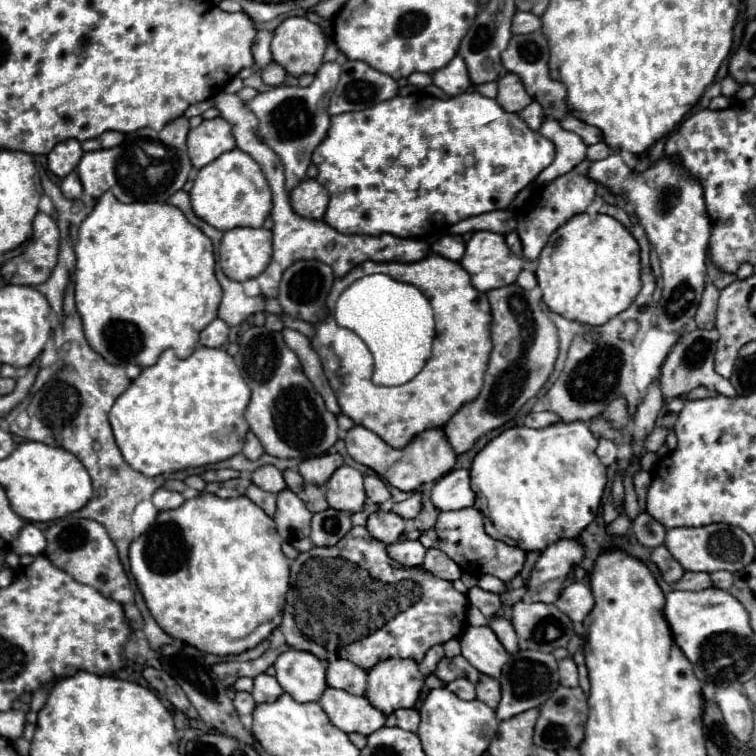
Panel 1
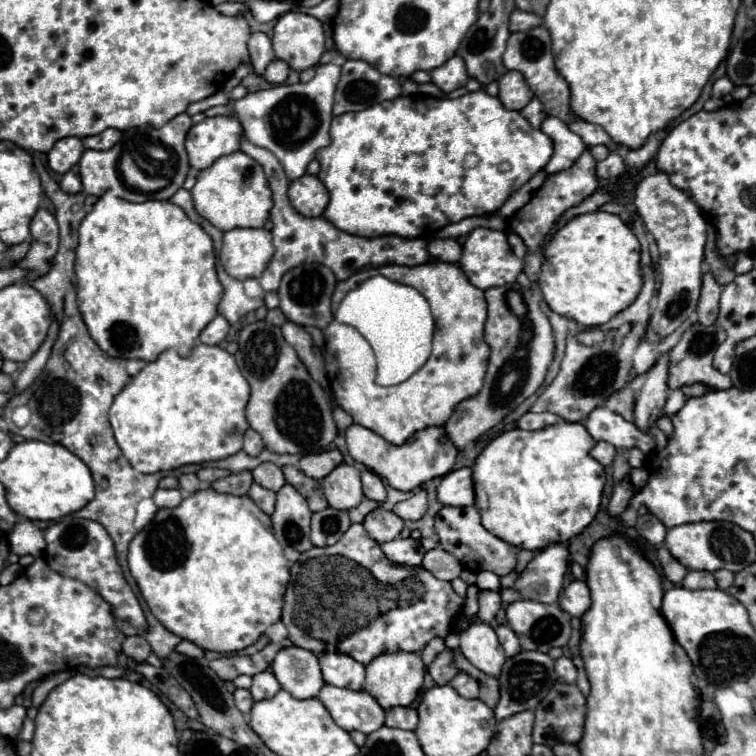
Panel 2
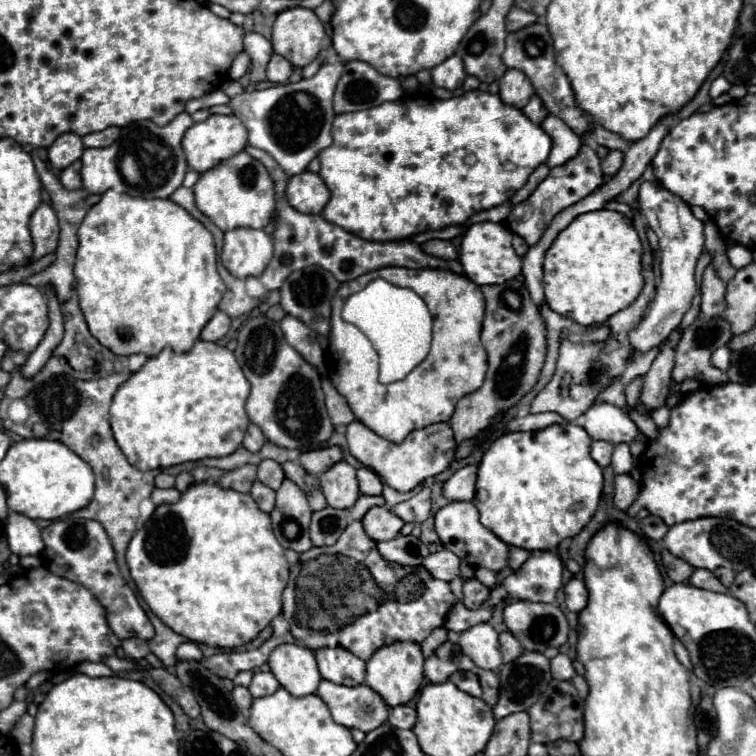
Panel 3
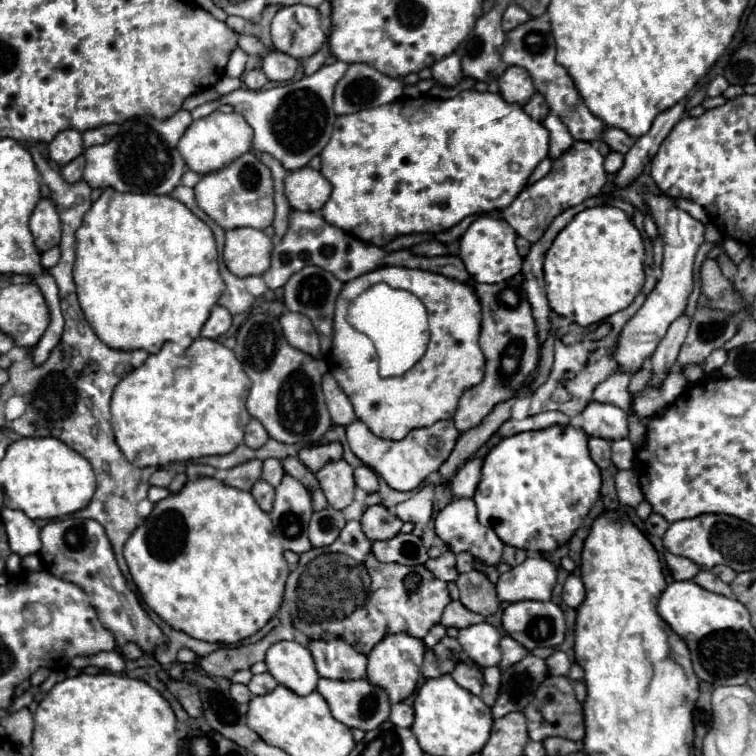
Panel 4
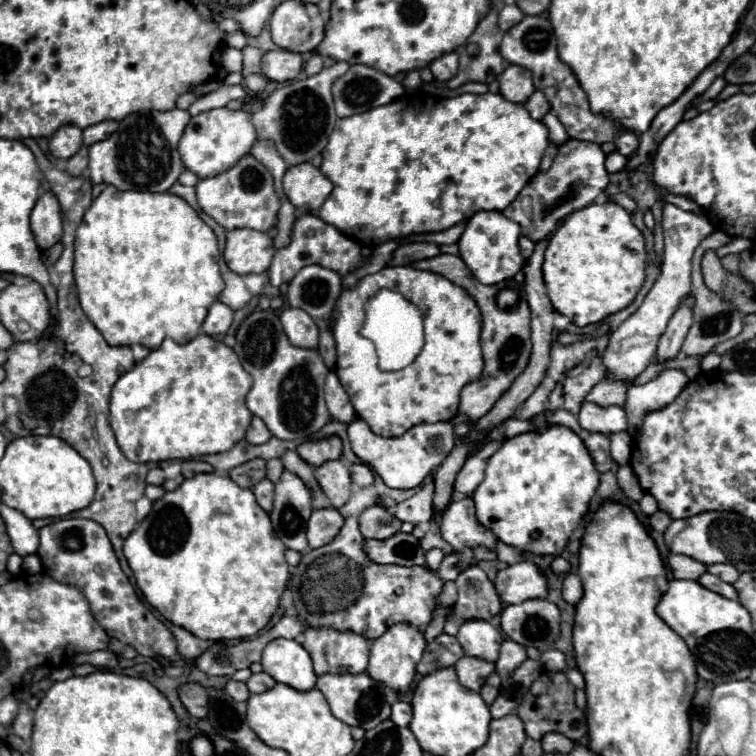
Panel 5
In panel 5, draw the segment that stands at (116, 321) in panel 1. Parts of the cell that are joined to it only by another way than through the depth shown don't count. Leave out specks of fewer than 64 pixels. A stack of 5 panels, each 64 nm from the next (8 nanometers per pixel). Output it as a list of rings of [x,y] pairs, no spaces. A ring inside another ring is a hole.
[[[106,186],[86,210],[76,230],[74,247],[74,284],[80,306],[110,346],[140,344],[156,350],[164,338],[186,344],[200,334],[212,302],[224,290],[218,268],[220,252],[212,228],[180,196],[170,192],[120,192],[114,186]]]

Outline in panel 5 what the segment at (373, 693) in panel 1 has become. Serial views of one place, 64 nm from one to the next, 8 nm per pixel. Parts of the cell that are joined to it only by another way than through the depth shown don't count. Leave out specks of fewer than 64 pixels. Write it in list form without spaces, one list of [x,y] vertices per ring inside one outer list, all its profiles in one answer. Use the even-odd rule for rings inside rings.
[[[396,624],[390,626],[380,638],[376,638],[370,646],[370,664],[368,664],[368,676],[380,684],[386,684],[396,694],[404,694],[412,688],[412,682],[416,678],[416,666],[424,654],[426,640],[422,632],[418,632],[414,626],[408,624]]]

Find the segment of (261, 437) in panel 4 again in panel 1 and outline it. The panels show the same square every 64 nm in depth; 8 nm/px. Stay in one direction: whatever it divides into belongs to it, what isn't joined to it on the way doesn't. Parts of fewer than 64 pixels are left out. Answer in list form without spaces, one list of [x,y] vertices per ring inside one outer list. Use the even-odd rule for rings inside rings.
[[[252,432],[246,434],[246,442],[244,442],[244,450],[242,450],[242,454],[244,454],[248,460],[256,460],[256,458],[260,458],[260,456],[264,454],[264,448],[260,446],[258,438],[256,438]]]

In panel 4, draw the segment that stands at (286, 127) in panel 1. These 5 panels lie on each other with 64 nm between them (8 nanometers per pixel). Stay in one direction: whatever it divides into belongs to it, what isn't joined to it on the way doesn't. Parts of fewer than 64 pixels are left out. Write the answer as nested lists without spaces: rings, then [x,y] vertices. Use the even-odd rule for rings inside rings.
[[[334,62],[322,66],[312,76],[304,76],[298,82],[288,82],[286,86],[276,86],[270,90],[240,88],[222,96],[218,102],[210,102],[194,108],[192,118],[200,120],[212,114],[214,108],[218,108],[220,104],[230,104],[234,112],[244,116],[244,120],[252,126],[254,130],[252,148],[274,156],[288,172],[294,172],[304,168],[330,142],[332,126],[336,120],[336,114],[332,110],[332,90],[336,82],[344,76],[346,68],[348,68],[346,62]]]

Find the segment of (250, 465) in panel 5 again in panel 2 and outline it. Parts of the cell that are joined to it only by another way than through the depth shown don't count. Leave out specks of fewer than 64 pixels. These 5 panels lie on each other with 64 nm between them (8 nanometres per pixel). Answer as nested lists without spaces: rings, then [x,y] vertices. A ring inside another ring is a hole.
[[[244,472],[244,474],[230,474],[228,478],[222,478],[222,480],[216,480],[212,484],[212,488],[220,494],[234,494],[234,496],[242,496],[248,492],[252,484],[252,474],[250,472]]]

